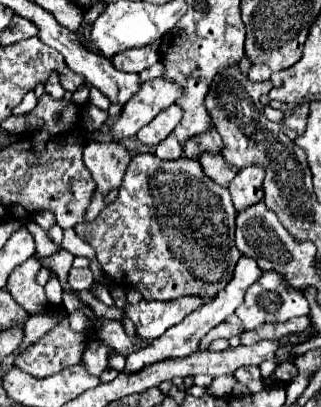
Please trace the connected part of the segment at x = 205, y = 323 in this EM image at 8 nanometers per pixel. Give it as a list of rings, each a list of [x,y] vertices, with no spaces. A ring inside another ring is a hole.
[[[245,256],[239,258],[237,262],[237,268],[235,268],[235,274],[233,274],[233,280],[227,284],[225,290],[221,290],[217,294],[217,298],[213,302],[207,302],[203,304],[201,308],[197,308],[195,312],[191,312],[181,324],[169,328],[163,336],[159,336],[157,340],[153,340],[147,348],[139,350],[139,352],[133,352],[127,356],[127,366],[125,366],[125,372],[127,374],[133,374],[133,372],[139,372],[143,366],[149,366],[149,364],[155,364],[155,362],[161,362],[161,360],[169,360],[169,358],[181,358],[181,356],[191,356],[197,348],[199,348],[199,342],[201,342],[201,336],[205,336],[211,328],[215,328],[217,324],[221,324],[227,316],[231,316],[235,312],[235,308],[243,302],[243,296],[245,296],[245,290],[261,276],[261,268],[257,266],[255,260],[249,260]]]

